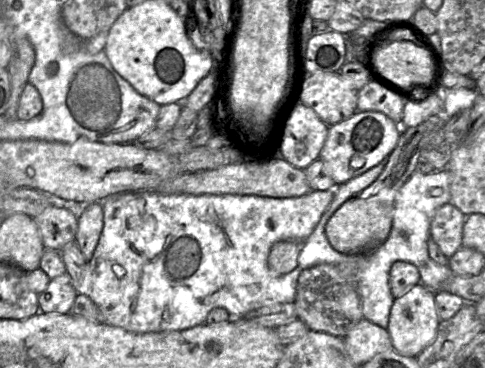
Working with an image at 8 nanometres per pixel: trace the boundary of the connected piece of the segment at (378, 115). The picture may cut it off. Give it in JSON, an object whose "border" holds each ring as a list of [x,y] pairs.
{"border":[[[357,111],[348,119],[329,126],[319,159],[336,185],[340,185],[385,161],[396,146],[401,130],[400,123],[381,112]]]}

